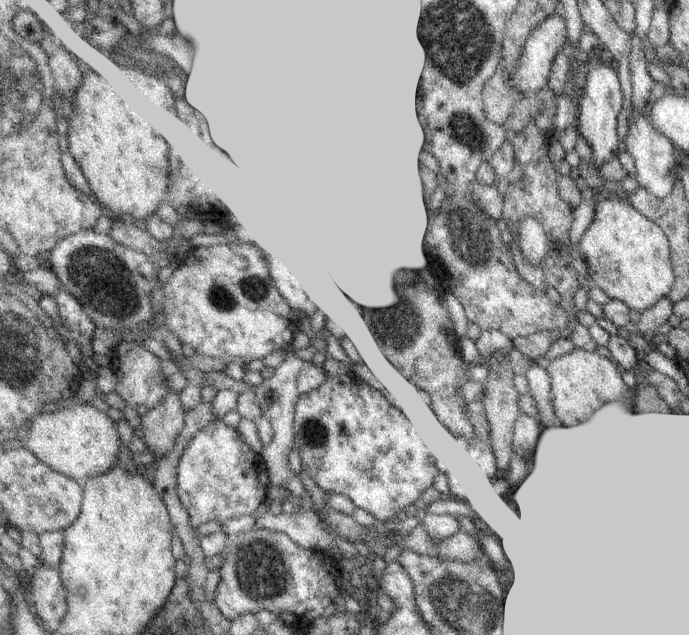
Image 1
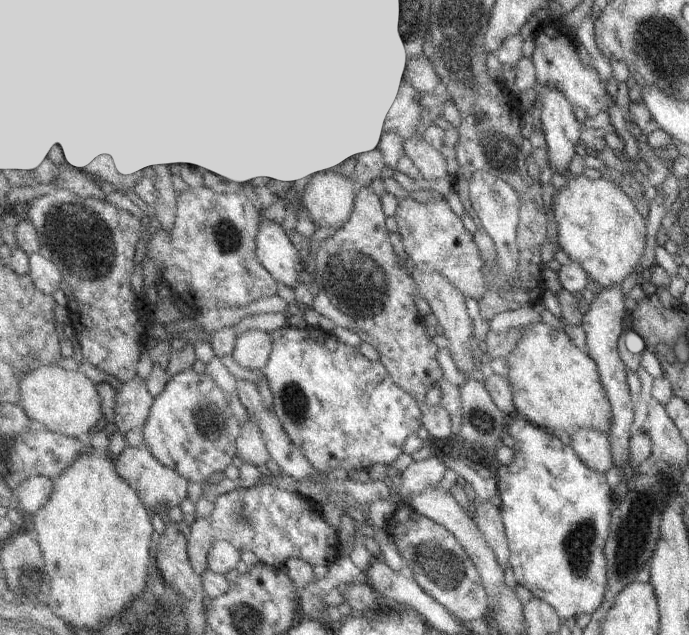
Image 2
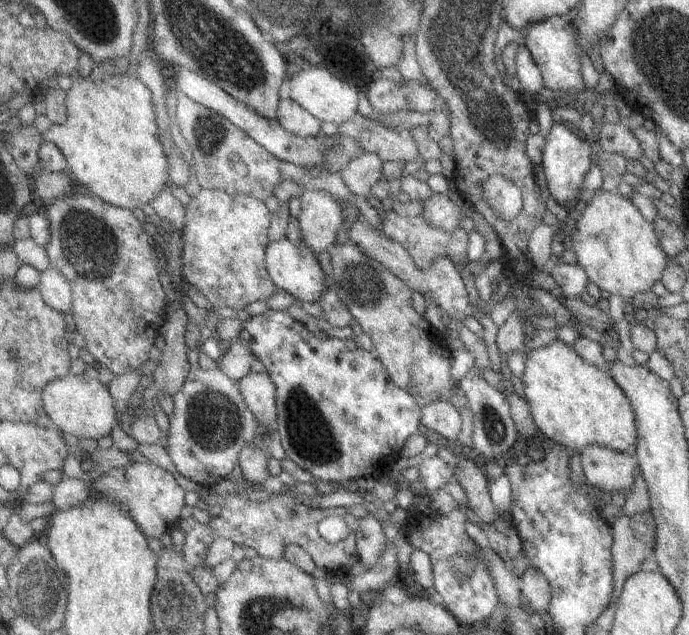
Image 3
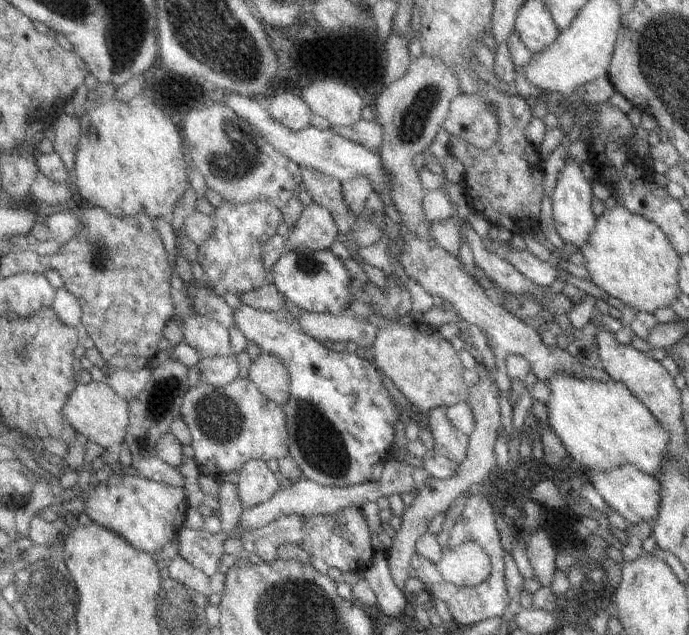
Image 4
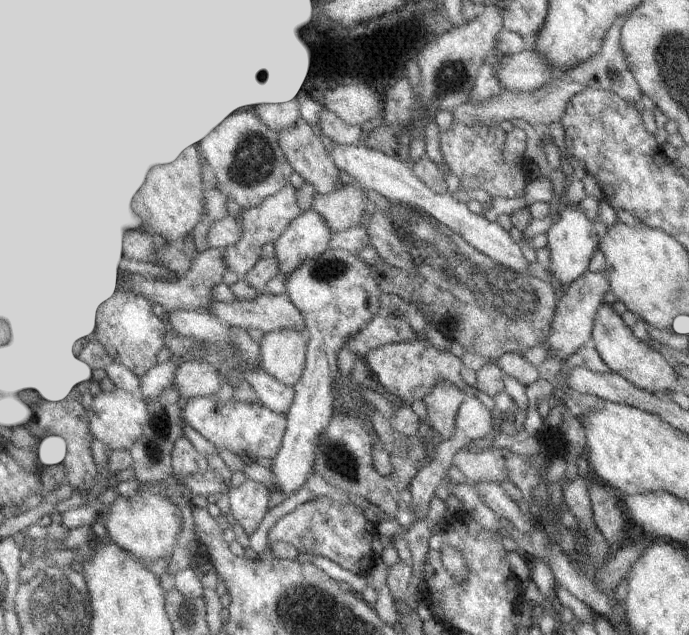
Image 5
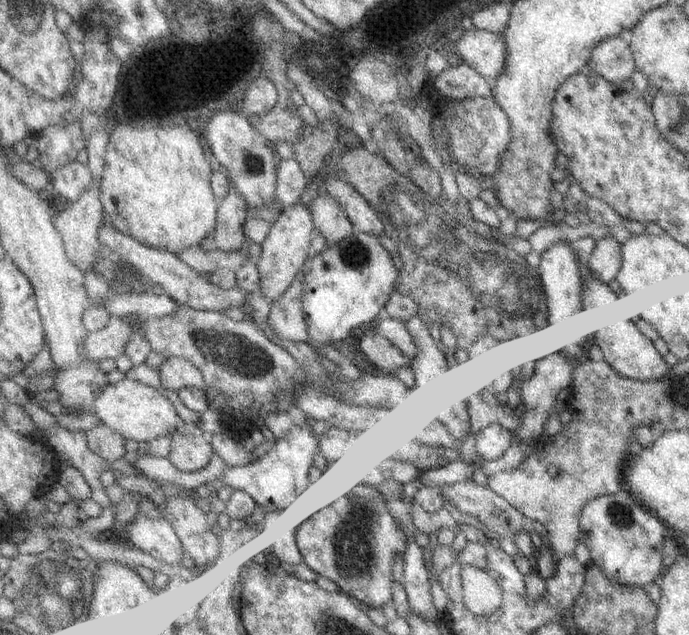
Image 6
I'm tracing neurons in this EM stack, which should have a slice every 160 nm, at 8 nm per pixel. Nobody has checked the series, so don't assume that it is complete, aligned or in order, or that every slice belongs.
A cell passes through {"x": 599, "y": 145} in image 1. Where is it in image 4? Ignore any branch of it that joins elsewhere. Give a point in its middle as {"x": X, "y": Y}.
{"x": 574, "y": 219}

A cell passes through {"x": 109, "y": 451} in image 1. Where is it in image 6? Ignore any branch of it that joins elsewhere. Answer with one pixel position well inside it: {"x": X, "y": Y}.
{"x": 137, "y": 412}

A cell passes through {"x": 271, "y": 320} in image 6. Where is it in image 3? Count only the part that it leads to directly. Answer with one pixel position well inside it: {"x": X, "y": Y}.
{"x": 260, "y": 391}

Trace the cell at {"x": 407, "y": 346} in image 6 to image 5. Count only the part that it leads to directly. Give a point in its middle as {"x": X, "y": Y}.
{"x": 385, "y": 329}

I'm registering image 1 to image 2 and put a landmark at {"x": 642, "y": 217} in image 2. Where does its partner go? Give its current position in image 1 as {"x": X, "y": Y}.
{"x": 684, "y": 257}

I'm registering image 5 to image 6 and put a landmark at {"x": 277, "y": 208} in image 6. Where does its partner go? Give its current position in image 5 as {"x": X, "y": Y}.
{"x": 284, "y": 219}

